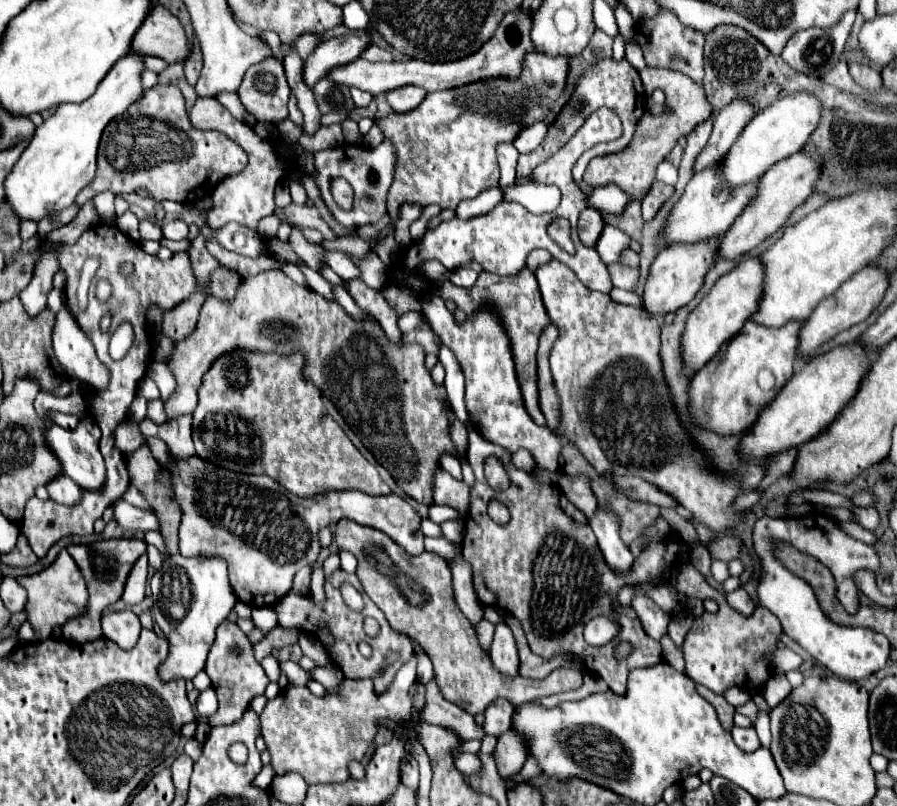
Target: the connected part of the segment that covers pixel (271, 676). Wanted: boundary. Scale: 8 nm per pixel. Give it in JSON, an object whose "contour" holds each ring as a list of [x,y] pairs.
{"contour":[[[268,656],[266,660],[262,660],[262,666],[266,668],[266,676],[270,682],[278,682],[278,676],[280,676],[280,664],[278,660],[274,660],[272,656]]]}

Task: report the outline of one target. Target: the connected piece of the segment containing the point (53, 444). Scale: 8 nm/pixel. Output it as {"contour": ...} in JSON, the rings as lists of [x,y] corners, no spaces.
{"contour":[[[84,416],[78,426],[74,430],[62,430],[60,426],[46,426],[44,432],[46,438],[46,446],[52,450],[52,454],[58,458],[62,472],[66,476],[70,476],[80,488],[84,490],[100,490],[100,486],[104,484],[104,458],[98,450],[98,442],[100,442],[100,428],[94,424],[94,420],[90,416]]]}

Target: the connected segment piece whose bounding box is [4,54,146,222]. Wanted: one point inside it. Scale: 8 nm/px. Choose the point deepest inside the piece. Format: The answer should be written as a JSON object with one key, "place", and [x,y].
{"place":[61,159]}

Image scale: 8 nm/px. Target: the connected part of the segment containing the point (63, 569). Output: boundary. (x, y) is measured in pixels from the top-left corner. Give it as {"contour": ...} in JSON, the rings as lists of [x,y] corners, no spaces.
{"contour":[[[62,550],[58,554],[58,558],[40,574],[18,578],[18,584],[28,592],[26,616],[28,616],[28,622],[32,624],[32,628],[36,632],[36,638],[40,638],[40,640],[50,638],[50,634],[56,626],[62,626],[70,618],[76,618],[86,608],[86,602],[88,602],[84,578],[80,574],[78,564],[68,554],[68,550]]]}

